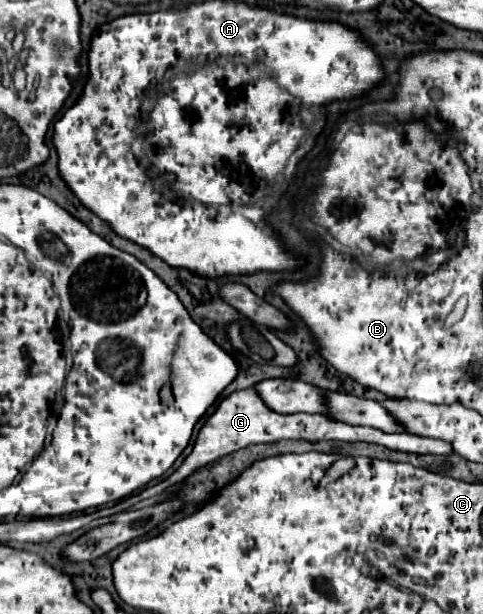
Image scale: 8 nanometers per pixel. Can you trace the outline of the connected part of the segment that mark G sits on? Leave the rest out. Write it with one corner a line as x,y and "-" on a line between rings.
247,388
247,390
237,390
237,392
231,392
229,396
225,396
221,402
219,402
219,406
215,408
215,412
207,418
207,422
203,424
203,428
199,430
199,434
197,434
197,440
195,440
195,446
193,446
193,452
183,460
183,464
179,466
179,470
175,470
169,477
160,481
155,486
147,487
141,490
140,492
134,493
130,495
130,500
123,501
132,501
132,506
137,502
152,498
156,495
161,494
163,491
172,487
173,484
177,484
177,482
181,482
185,476
189,476
193,470
197,470
197,468
201,468
201,466
205,466
205,464
209,464
209,462
213,462
213,460
217,460
217,458
221,458
221,456
225,456
225,454
231,454
231,452
235,452
235,450
239,450
239,448
245,448
245,446
251,446
251,444
271,444
271,442
279,442
279,440
309,440
309,442
317,442
317,440
343,440
343,442
373,442
373,444
381,444
381,446
385,446
385,448
391,448
391,450
399,450
399,452
415,452
415,454
453,454
451,452
451,448
447,448
447,444
443,444
443,440
427,440
427,438
423,438
423,436
411,436
411,434
387,434
387,432
383,432
383,430
377,430
377,428
367,428
367,426
353,426
353,424
343,424
343,422
339,422
339,420
329,420
327,416
323,416
323,414
303,414
303,412
299,412
299,414
277,414
277,412
271,412
265,404
263,404
263,400
259,400
259,396
255,396
255,390
253,388

